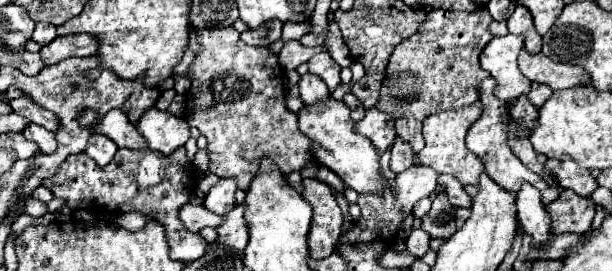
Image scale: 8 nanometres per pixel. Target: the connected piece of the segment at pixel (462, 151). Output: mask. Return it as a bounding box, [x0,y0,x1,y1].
[418,102,484,186]

